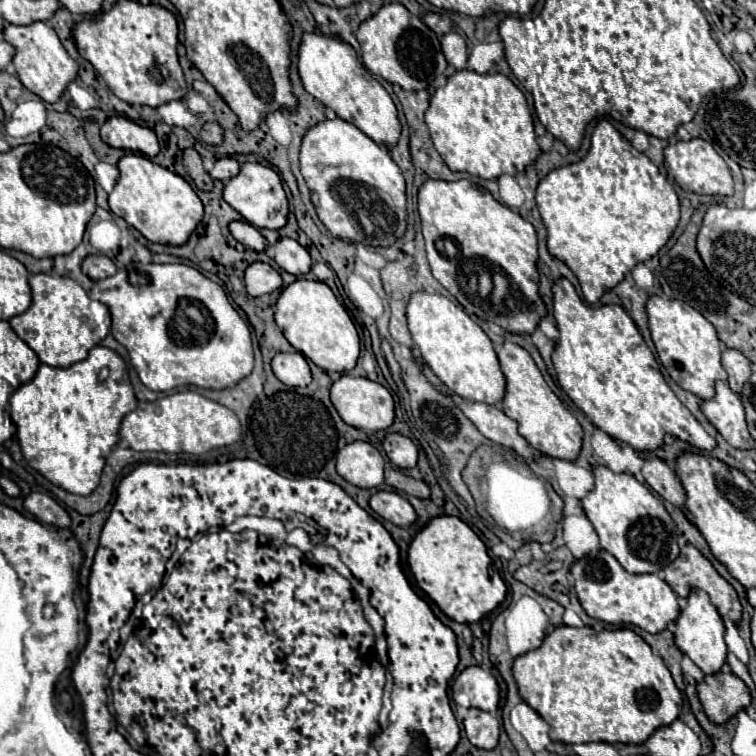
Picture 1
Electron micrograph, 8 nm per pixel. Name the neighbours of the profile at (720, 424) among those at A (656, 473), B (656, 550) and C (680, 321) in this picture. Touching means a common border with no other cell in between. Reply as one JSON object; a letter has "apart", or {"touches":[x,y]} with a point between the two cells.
{"A":"apart","B":"apart","C":{"touches":[714,389]}}

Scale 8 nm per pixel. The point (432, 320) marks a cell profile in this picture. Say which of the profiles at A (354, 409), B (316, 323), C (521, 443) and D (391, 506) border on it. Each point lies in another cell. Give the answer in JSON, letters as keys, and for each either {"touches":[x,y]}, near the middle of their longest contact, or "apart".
{"A":"apart","B":"apart","C":{"touches":[480,402]},"D":"apart"}

